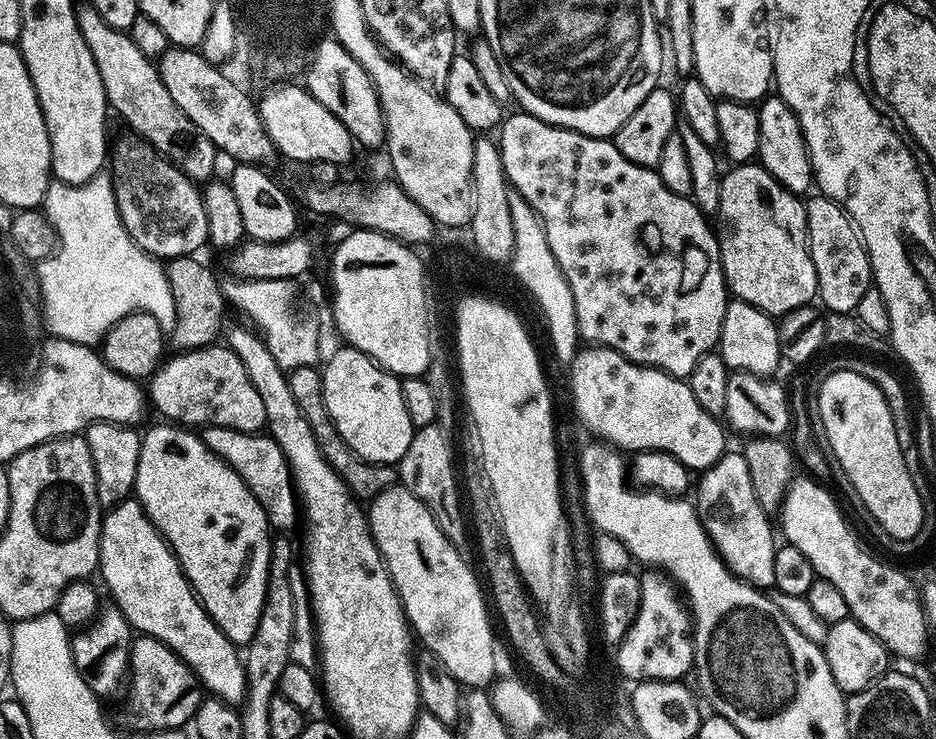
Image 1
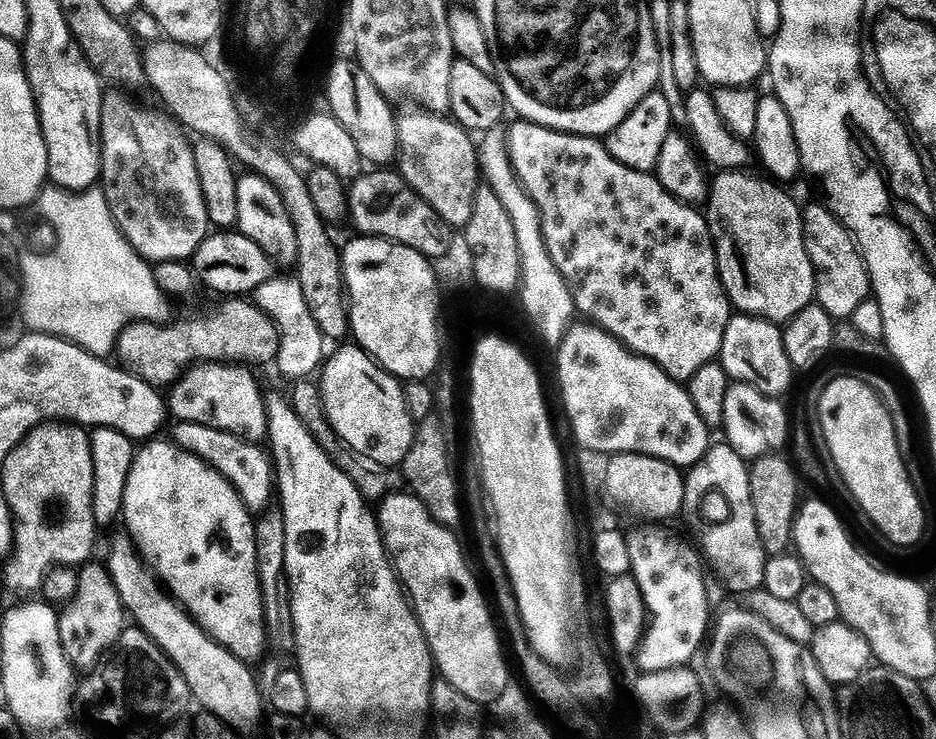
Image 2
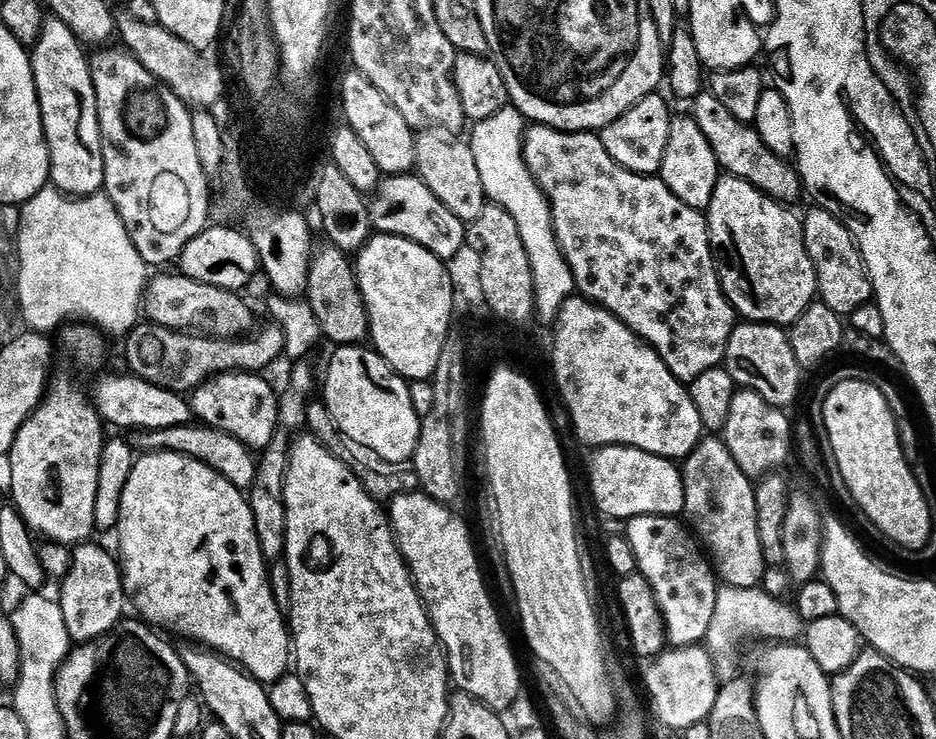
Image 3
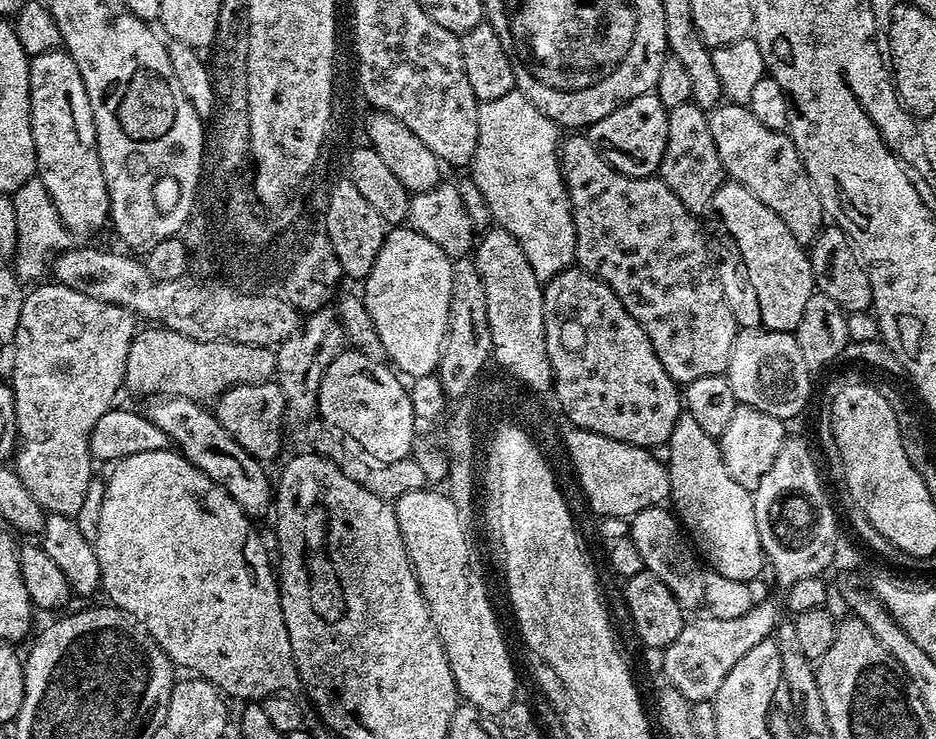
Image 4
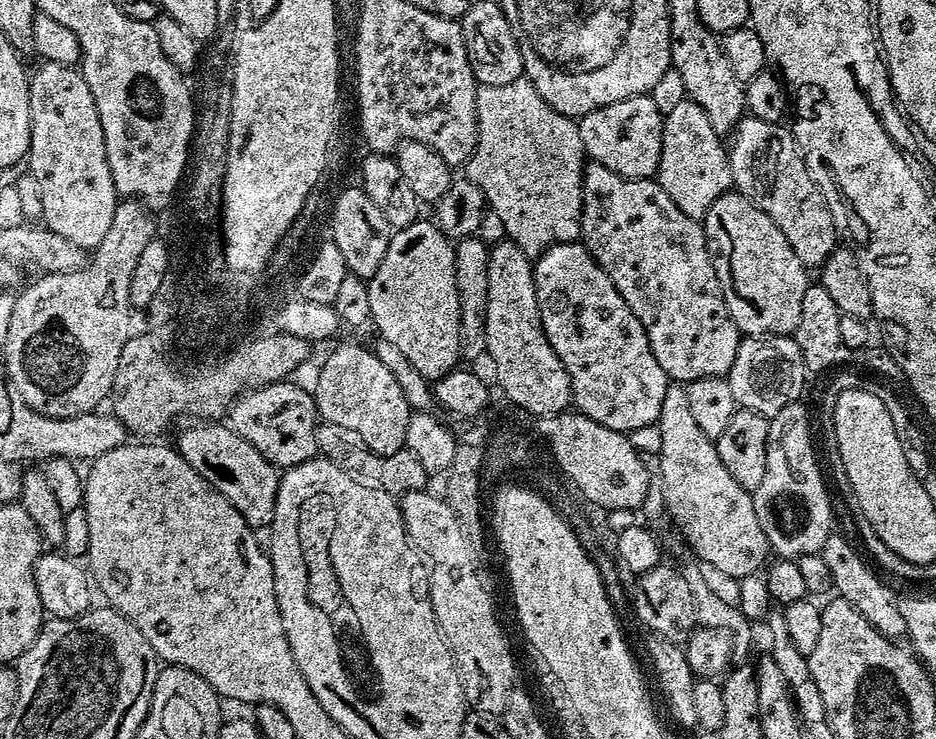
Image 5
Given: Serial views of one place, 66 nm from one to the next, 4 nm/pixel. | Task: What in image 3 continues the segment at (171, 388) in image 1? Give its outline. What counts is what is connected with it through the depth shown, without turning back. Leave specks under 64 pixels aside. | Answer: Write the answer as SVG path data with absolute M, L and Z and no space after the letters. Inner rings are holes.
M226 372L205 380L190 396L193 417L201 425L229 432L247 448L266 449L280 428L280 397L264 378L250 372Z

